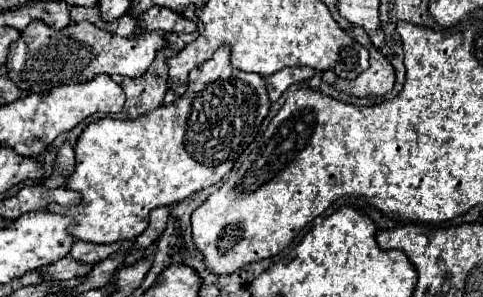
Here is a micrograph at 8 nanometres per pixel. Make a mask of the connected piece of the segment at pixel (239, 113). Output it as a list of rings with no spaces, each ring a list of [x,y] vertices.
[[[222,45],[216,49],[216,53],[212,55],[210,61],[202,63],[200,67],[194,67],[192,73],[190,73],[190,81],[188,81],[188,91],[174,99],[172,105],[160,105],[158,109],[154,109],[152,113],[144,115],[144,117],[136,117],[136,119],[100,119],[100,121],[94,121],[90,123],[82,135],[78,137],[76,145],[74,145],[74,153],[76,153],[76,169],[74,173],[68,177],[66,181],[66,187],[72,189],[72,191],[78,191],[82,195],[82,201],[80,205],[76,205],[76,221],[78,225],[70,229],[70,233],[80,239],[80,241],[88,241],[88,243],[116,243],[116,241],[124,241],[124,239],[136,239],[138,235],[142,235],[148,227],[148,215],[152,209],[156,207],[164,207],[164,205],[174,205],[174,203],[180,203],[182,199],[186,199],[188,195],[196,193],[196,191],[202,191],[214,183],[218,183],[226,173],[232,171],[234,163],[238,161],[238,157],[244,153],[244,149],[254,141],[264,117],[268,115],[270,111],[270,99],[268,99],[268,91],[266,91],[266,81],[264,77],[260,77],[258,73],[244,73],[236,67],[232,67],[230,63],[230,45]]]

